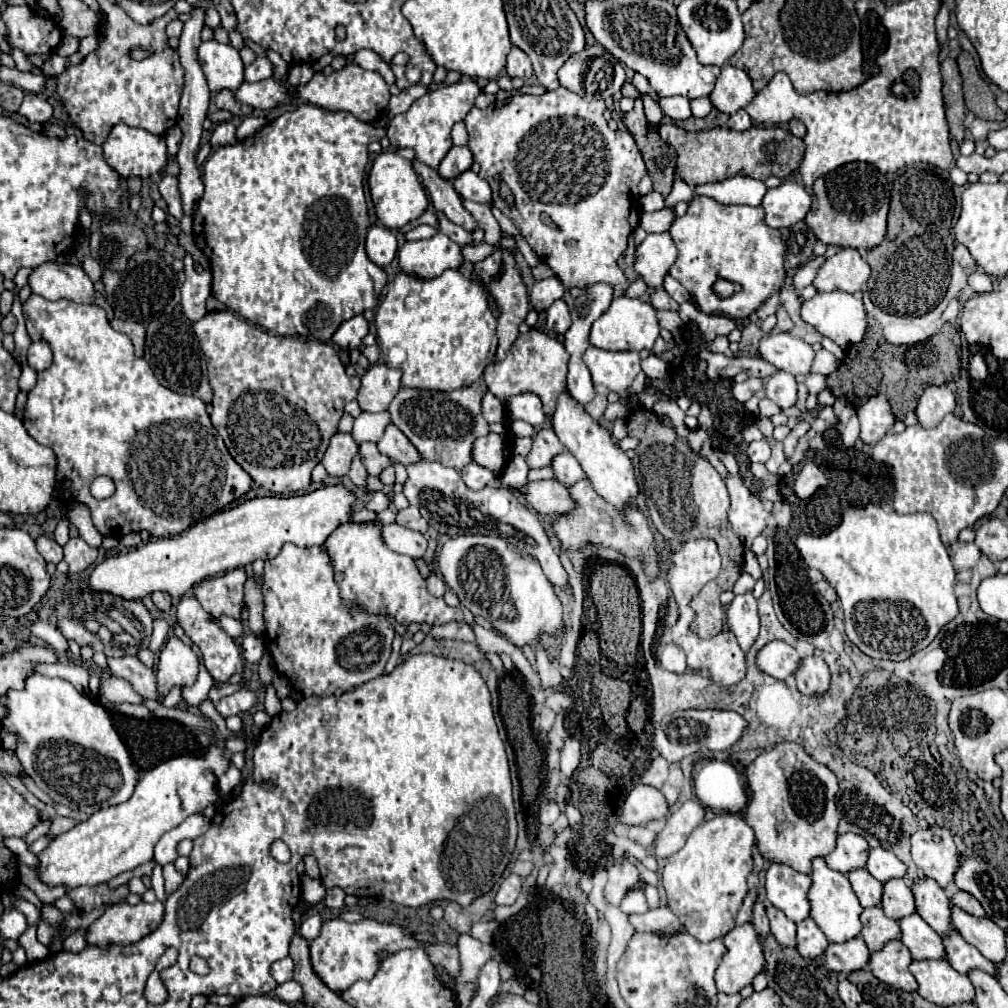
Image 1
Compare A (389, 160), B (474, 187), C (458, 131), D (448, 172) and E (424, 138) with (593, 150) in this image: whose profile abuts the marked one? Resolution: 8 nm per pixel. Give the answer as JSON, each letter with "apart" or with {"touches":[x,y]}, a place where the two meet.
{"A":"apart","B":{"touches":[489,184]},"C":{"touches":[466,132]},"D":{"touches":[470,151]},"E":{"touches":[466,112]}}

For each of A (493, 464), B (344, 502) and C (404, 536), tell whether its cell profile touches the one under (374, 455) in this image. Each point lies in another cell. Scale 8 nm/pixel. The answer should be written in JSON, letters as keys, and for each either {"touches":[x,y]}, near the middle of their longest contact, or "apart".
{"A":"apart","B":"apart","C":"apart"}

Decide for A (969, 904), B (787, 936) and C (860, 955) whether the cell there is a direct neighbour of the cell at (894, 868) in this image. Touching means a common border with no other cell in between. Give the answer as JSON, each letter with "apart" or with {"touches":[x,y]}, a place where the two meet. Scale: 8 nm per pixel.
{"A":"apart","B":"apart","C":"apart"}

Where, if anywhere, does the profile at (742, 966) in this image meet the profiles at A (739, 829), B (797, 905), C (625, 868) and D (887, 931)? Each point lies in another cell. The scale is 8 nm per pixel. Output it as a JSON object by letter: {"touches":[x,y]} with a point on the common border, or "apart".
{"A":{"touches":[727,931]},"B":"apart","C":"apart","D":"apart"}

